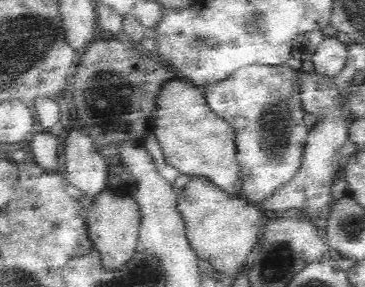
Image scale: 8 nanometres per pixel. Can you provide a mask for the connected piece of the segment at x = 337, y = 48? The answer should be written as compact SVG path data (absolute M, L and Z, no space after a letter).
M325 37L325 41L319 43L313 55L317 75L337 79L341 71L347 67L347 55L349 55L347 45L337 41L337 37Z

